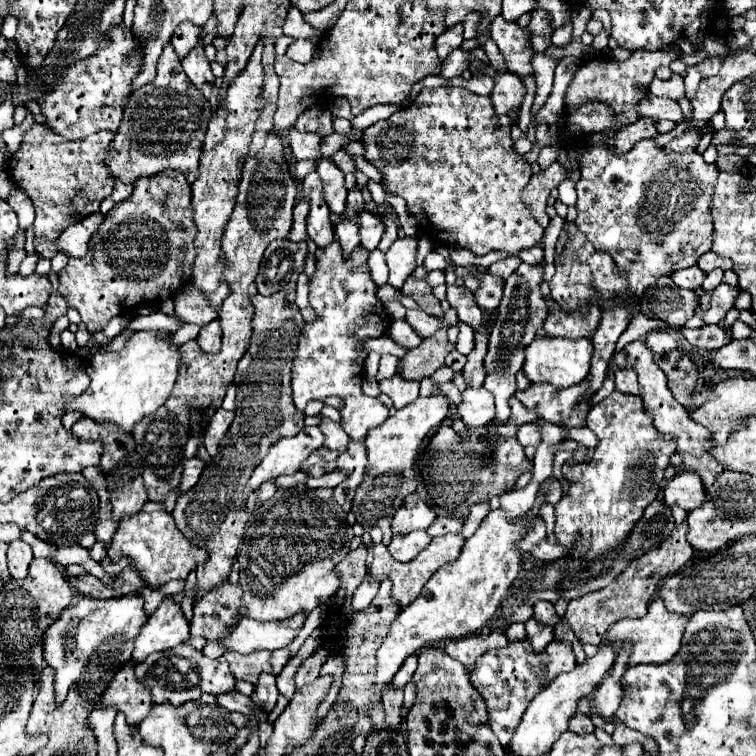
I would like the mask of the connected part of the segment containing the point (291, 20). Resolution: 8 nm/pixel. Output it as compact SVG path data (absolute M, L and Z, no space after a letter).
M293 6L289 8L287 20L283 24L283 34L291 36L291 38L303 38L303 40L311 40L311 42L319 42L319 38L323 36L321 32L315 32L315 28L311 28L305 20L303 14L299 10L295 10Z

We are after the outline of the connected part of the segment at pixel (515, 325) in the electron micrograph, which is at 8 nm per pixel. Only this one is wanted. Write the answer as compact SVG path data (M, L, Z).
M521 264L507 280L503 290L503 300L499 304L499 316L493 324L491 336L489 336L489 352L485 356L485 388L495 396L497 414L495 420L489 426L501 424L509 418L509 404L507 400L515 394L515 374L521 370L525 360L525 348L535 340L535 332L543 326L547 320L547 304L541 296L541 276L543 276L543 264L529 266Z

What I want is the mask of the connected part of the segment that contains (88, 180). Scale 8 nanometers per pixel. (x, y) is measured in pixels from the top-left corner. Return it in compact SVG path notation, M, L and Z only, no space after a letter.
M35 124L25 132L21 148L11 156L11 178L27 192L35 206L35 250L43 258L53 258L59 252L55 242L63 230L85 216L99 212L99 202L113 192L115 178L107 172L107 148L111 138L115 138L115 134L103 130L79 142L67 142L47 126Z

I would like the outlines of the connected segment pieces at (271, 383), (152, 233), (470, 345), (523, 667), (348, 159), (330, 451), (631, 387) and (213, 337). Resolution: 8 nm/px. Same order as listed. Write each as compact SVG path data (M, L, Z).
M289 282L281 292L271 296L255 294L251 296L255 308L253 314L253 338L245 356L239 360L235 372L237 386L237 410L227 436L219 444L217 456L201 472L199 482L189 492L179 494L173 518L179 530L195 544L209 552L206 563L198 566L197 598L207 592L207 588L219 586L231 572L233 558L239 550L245 524L249 520L249 510L243 504L243 488L255 470L255 466L265 458L267 450L283 436L295 436L303 428L303 414L295 408L291 398L291 364L295 358L297 340L305 320L295 304L295 282Z
M163 172L153 178L135 182L133 194L119 202L101 224L99 232L91 240L91 248L85 258L71 258L59 272L59 292L67 298L67 304L81 314L89 332L101 332L107 322L123 310L137 308L139 302L167 300L191 282L191 268L195 262L195 220L191 212L191 186L181 172Z
M459 322L459 334L455 344L456 349L463 355L467 356L474 348L474 331L473 329L463 323Z
M553 638L551 646L547 646L543 652L531 652L531 644L527 644L527 640L519 640L507 644L507 648L499 652L485 652L477 660L475 668L469 674L469 680L487 704L487 716L489 716L487 724L501 742L501 746L507 746L511 742L511 736L519 726L519 720L527 710L529 702L533 700L533 696L563 670L573 670L573 668L575 668L575 654L571 644L561 642L557 638Z
M337 150L333 156L333 162L347 174L347 172L355 172L355 166L351 164L353 162L353 156L349 154L349 152L345 152L345 150Z
M323 418L319 428L323 430L325 434L325 446L319 450L319 454L327 460L327 462L335 462L339 452L347 450L347 444L349 444L349 436L345 434L345 430L341 428L339 422L333 422L329 418Z
M617 370L615 372L615 388L625 394L641 394L639 392L639 382L637 382L637 372L635 370Z
M213 320L211 324L203 326L199 336L197 336L197 344L203 352L209 352L209 354L215 354L219 352L221 348L221 326L219 326L219 320Z

